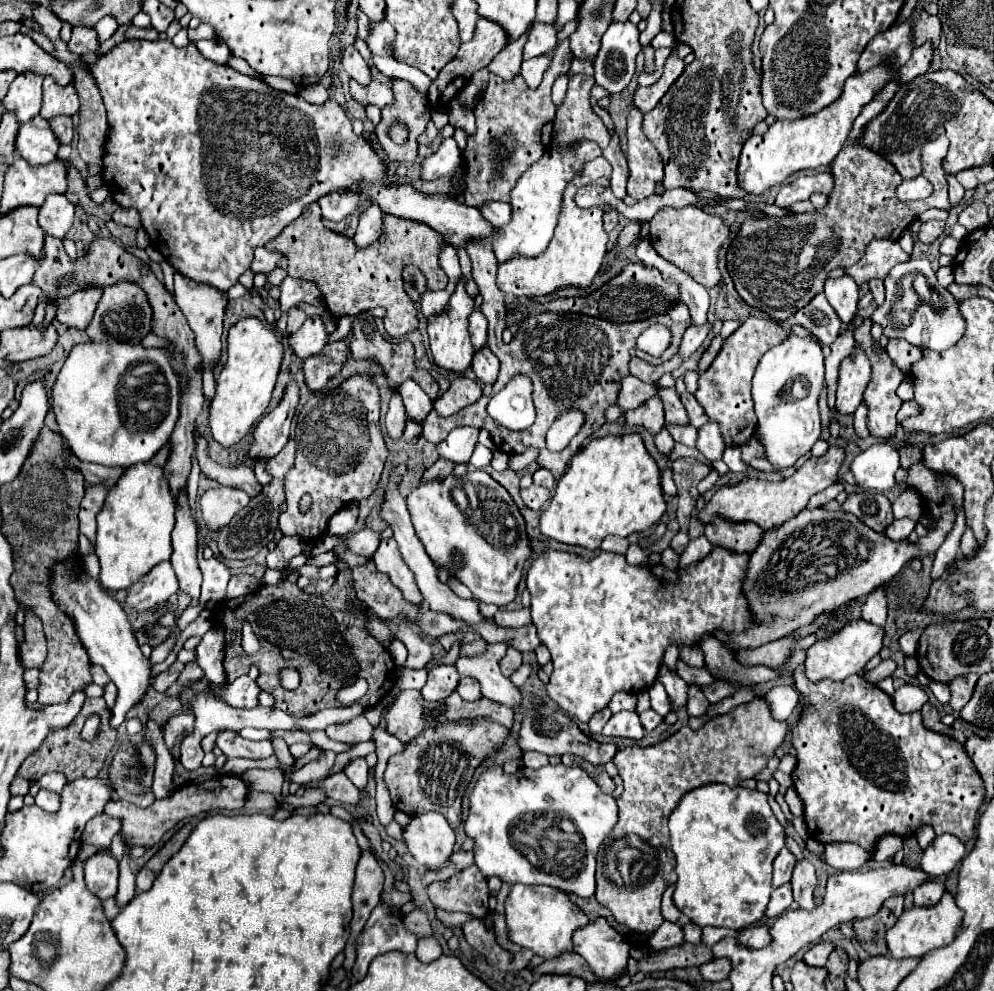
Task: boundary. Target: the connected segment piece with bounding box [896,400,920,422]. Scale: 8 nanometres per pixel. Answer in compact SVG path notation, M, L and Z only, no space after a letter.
M908 400L908 402L904 402L904 404L902 404L902 408L898 410L896 420L898 420L898 422L902 422L904 418L908 418L908 416L916 416L918 412L920 412L920 408L918 408L916 400Z

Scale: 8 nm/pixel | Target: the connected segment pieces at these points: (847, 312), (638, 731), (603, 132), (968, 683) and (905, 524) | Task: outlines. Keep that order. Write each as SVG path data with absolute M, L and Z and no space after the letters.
M850 276L826 280L824 294L844 324L850 324L858 310L858 286Z
M618 712L606 722L606 726L602 728L602 734L616 736L616 738L640 740L644 736L644 728L642 728L636 712Z
M586 74L570 76L568 94L564 104L556 112L554 120L554 144L572 144L574 140L594 140L600 148L606 148L610 134L604 122L592 114L590 90L594 78Z
M958 676L950 682L950 692L952 692L952 698L950 698L950 708L952 710L962 710L962 706L970 700L972 692L974 692L974 686L976 686L976 680L978 676Z
M902 518L902 520L894 520L888 528L886 528L886 536L890 540L908 540L910 532L916 528L916 522L914 520L908 520L908 518Z

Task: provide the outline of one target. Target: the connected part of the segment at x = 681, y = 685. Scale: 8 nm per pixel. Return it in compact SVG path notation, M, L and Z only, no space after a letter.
M662 662L662 672L658 674L658 682L664 684L664 688L672 700L672 708L680 708L686 704L688 684L682 678L678 678L678 674L674 674L664 662Z

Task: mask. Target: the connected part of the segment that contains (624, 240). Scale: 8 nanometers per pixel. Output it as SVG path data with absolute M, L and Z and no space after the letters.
M628 222L626 226L624 226L624 230L622 230L622 234L618 236L618 242L616 242L616 246L620 246L620 248L628 248L630 244L634 244L638 238L640 238L640 222Z

